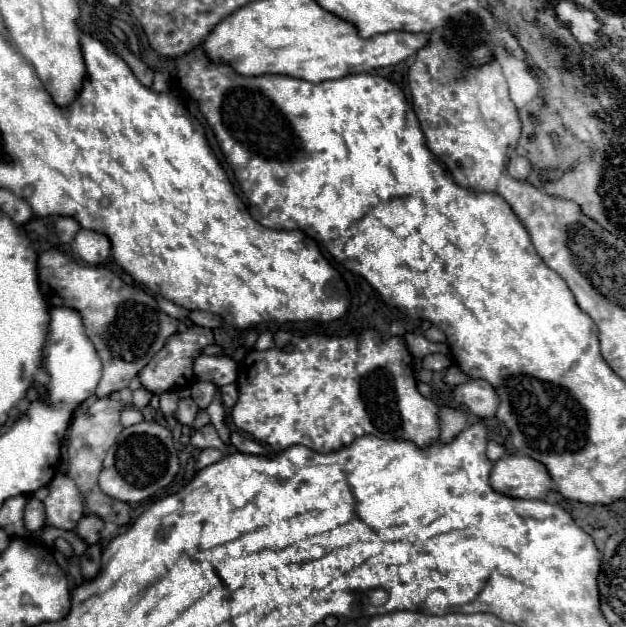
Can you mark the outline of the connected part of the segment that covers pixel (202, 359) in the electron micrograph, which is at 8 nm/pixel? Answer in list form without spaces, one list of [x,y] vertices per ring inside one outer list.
[[[198,356],[194,362],[194,374],[198,380],[210,380],[216,386],[236,382],[236,362],[228,356]]]

